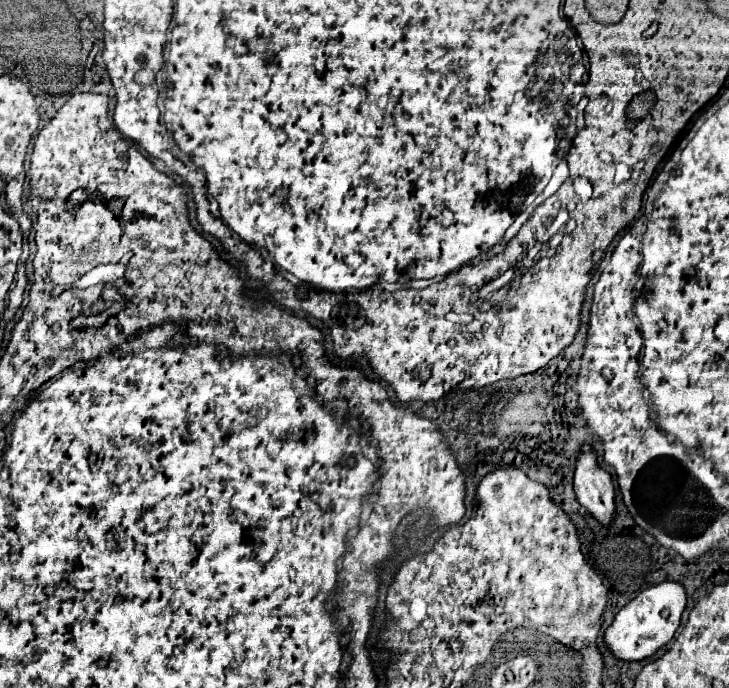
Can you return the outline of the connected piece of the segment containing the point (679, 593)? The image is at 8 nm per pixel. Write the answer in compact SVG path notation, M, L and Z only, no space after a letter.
M666 580L656 586L648 586L616 614L612 626L604 634L604 640L618 658L644 660L674 638L684 608L686 608L686 588L682 584Z

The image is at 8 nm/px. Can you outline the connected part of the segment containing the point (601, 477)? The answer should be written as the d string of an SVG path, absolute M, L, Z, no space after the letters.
M586 446L576 462L574 492L578 502L602 524L612 526L616 516L612 476L596 462L596 454Z

